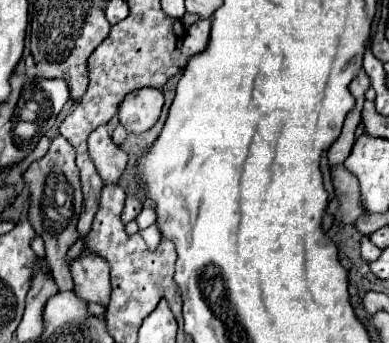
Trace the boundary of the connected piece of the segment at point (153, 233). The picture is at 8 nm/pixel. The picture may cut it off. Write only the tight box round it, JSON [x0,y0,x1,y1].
[139,225,161,251]

